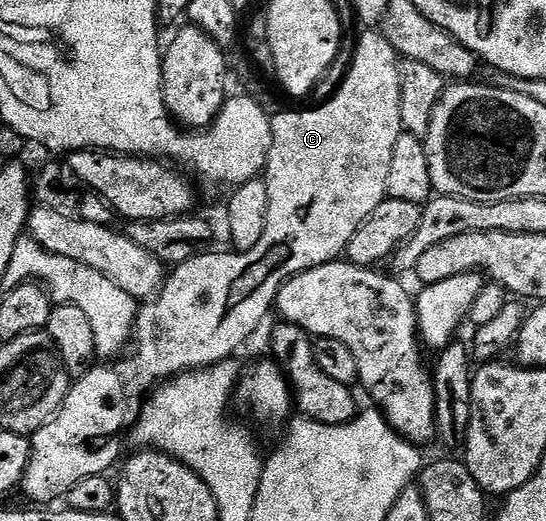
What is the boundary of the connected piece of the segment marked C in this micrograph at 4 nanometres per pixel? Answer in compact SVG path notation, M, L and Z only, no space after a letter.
M364 29L362 33L363 35L360 36L359 43L355 46L355 59L351 62L351 71L348 72L347 79L340 84L339 91L324 106L319 106L316 110L287 110L284 114L278 115L276 113L272 117L271 131L273 132L273 144L269 148L267 168L265 171L265 181L269 188L269 216L265 220L265 236L261 236L260 242L254 248L249 248L248 250L230 252L231 254L207 254L208 252L200 252L194 258L178 263L172 269L175 271L172 274L170 271L166 275L159 292L138 307L135 315L135 329L131 331L131 342L133 343L133 347L135 346L135 354L129 355L128 358L120 357L114 364L95 364L82 371L74 379L71 391L65 396L65 400L61 404L61 408L55 413L54 418L49 419L30 439L31 455L29 456L27 471L23 473L21 490L24 490L35 501L32 503L58 503L55 501L58 498L60 501L60 499L66 496L69 488L73 488L76 480L82 480L84 476L93 476L94 474L107 474L110 471L110 466L115 461L117 461L116 463L120 461L119 449L122 448L123 442L119 439L119 433L123 429L126 431L134 423L135 419L139 417L139 411L141 409L141 398L139 402L139 394L144 393L143 395L146 395L159 383L162 383L164 380L170 380L177 374L182 374L189 370L200 370L205 366L211 366L214 362L224 362L230 359L234 355L231 354L234 350L241 349L254 336L255 329L266 320L267 313L272 313L275 305L275 297L278 296L279 290L282 288L284 282L288 278L292 278L295 274L300 274L309 268L317 268L326 262L336 261L346 251L349 240L353 240L353 232L357 232L357 228L369 217L373 212L373 208L380 206L384 198L387 197L389 164L393 160L393 147L397 144L397 136L405 133L403 121L401 120L401 80L399 79L399 63L401 59L395 53L395 49L389 44L389 40L385 40L385 36L381 36L376 30L369 29Z

